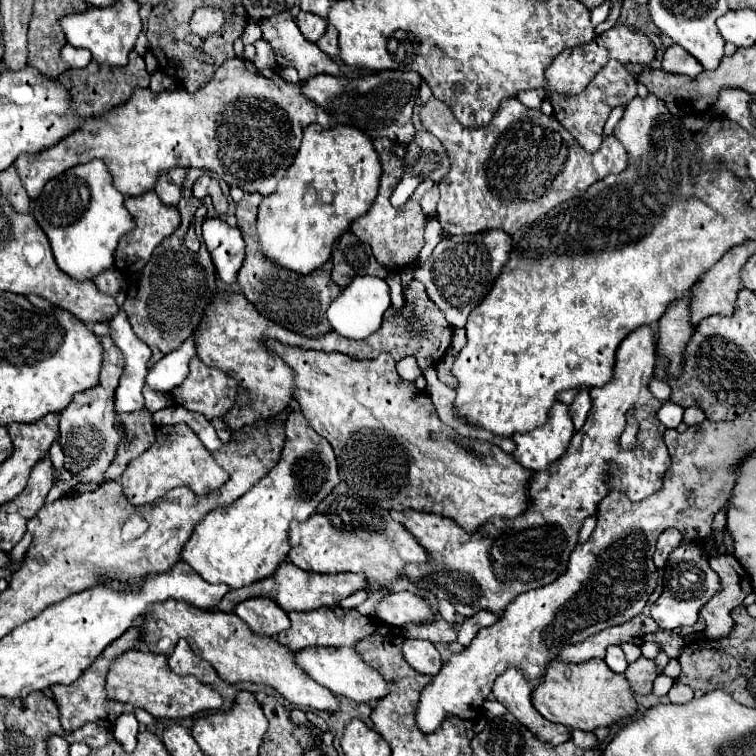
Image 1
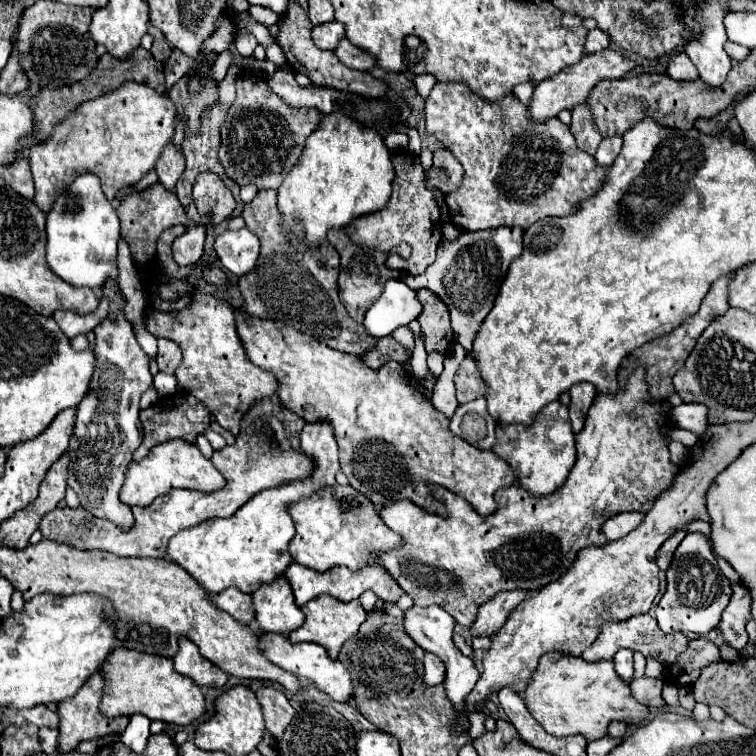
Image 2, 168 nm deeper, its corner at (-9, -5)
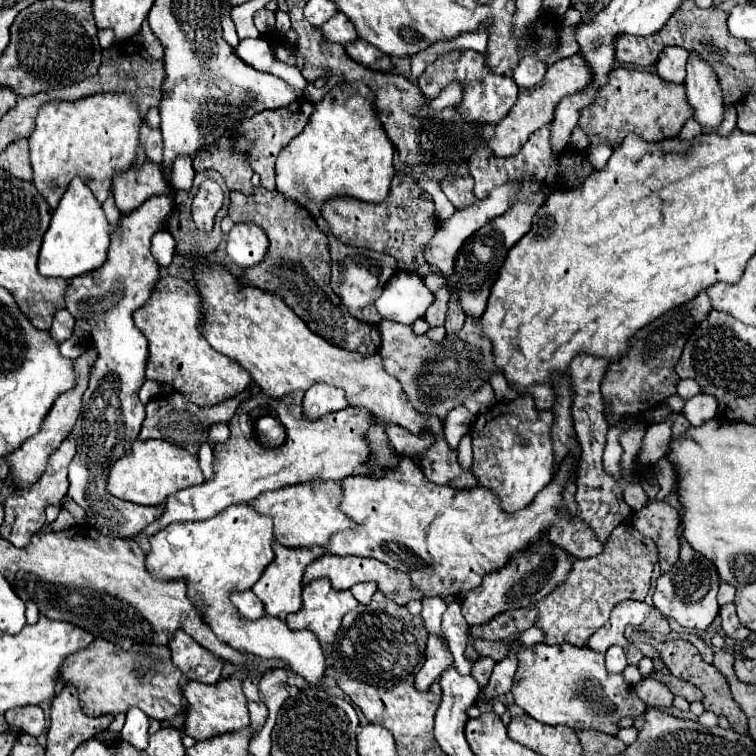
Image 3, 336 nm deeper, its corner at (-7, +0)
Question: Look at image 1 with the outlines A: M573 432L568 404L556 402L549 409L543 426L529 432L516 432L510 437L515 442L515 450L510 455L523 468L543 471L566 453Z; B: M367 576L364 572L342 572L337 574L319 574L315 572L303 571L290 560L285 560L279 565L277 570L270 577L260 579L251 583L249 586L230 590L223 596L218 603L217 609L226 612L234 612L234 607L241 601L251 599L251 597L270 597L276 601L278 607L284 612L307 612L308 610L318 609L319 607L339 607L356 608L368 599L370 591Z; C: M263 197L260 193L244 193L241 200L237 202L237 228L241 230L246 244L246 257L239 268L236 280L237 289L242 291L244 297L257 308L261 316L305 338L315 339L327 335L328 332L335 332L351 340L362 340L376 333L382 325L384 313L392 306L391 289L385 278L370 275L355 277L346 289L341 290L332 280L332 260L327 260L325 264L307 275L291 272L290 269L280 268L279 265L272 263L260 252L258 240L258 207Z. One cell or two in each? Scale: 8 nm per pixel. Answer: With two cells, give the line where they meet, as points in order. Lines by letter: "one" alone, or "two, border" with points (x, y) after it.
A: one
B: two, border (366, 589), (359, 589), (349, 593), (338, 605)
C: two, border (341, 290), (330, 303), (325, 313), (333, 331)

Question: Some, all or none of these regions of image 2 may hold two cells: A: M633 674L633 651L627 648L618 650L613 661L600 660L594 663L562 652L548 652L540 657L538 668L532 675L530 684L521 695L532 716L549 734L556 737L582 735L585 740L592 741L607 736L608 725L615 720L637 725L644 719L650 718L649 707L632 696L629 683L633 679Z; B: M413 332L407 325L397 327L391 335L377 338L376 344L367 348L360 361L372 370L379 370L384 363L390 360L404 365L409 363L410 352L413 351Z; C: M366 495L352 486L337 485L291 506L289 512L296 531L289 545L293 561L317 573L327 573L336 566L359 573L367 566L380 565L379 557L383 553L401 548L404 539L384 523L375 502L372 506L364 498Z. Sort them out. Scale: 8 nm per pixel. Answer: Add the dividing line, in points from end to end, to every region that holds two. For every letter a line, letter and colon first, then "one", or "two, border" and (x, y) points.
A: two, border (613, 661), (614, 670), (625, 681), (629, 682)
B: two, border (391, 334), (400, 342), (410, 351)
C: one

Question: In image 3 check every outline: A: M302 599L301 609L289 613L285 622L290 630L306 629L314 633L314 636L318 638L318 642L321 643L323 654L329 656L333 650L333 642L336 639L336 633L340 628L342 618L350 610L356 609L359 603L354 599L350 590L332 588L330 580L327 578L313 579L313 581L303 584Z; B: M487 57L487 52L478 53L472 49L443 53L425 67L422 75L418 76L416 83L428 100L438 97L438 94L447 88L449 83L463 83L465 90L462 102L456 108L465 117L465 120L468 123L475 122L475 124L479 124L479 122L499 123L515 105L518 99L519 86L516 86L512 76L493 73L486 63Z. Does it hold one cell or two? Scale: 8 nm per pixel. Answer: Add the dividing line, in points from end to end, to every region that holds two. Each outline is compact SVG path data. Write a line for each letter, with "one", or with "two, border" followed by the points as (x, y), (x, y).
A: one
B: one

